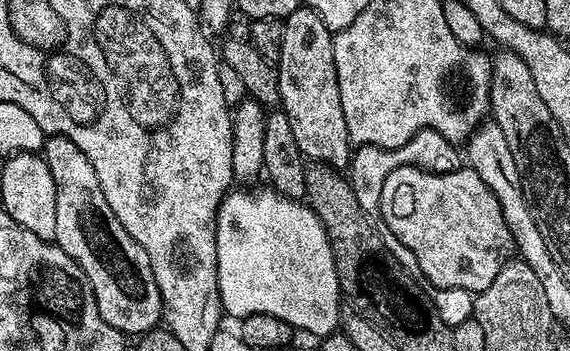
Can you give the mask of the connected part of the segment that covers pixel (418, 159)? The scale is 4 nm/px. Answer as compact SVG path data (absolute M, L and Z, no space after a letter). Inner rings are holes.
M419 130L412 139L398 148L359 147L346 167L346 177L354 188L354 196L358 196L358 204L362 204L362 212L366 212L369 218L380 218L382 184L385 183L386 176L394 172L394 168L403 166L416 166L419 170L427 170L429 174L449 174L461 169L462 150L457 143L446 140L446 136L442 136L437 130Z

